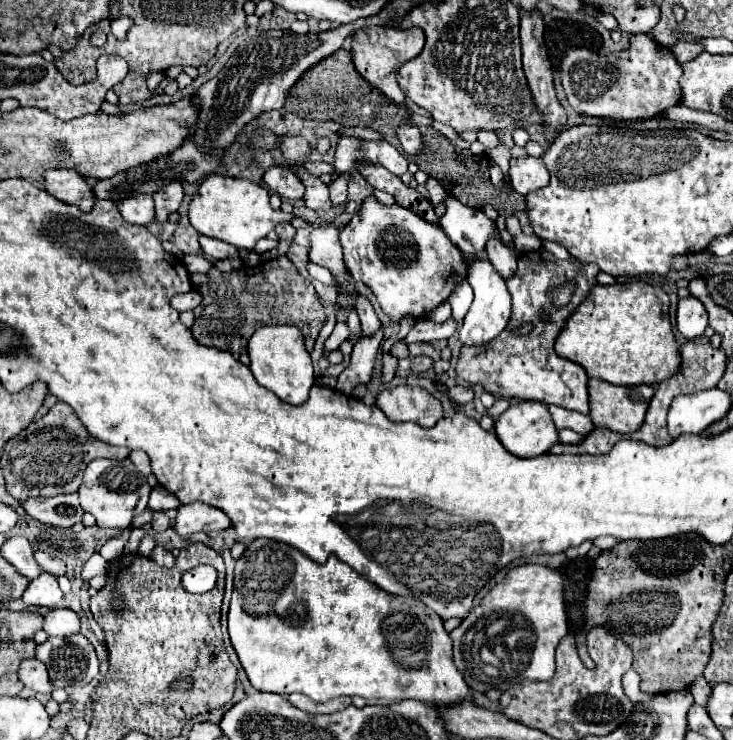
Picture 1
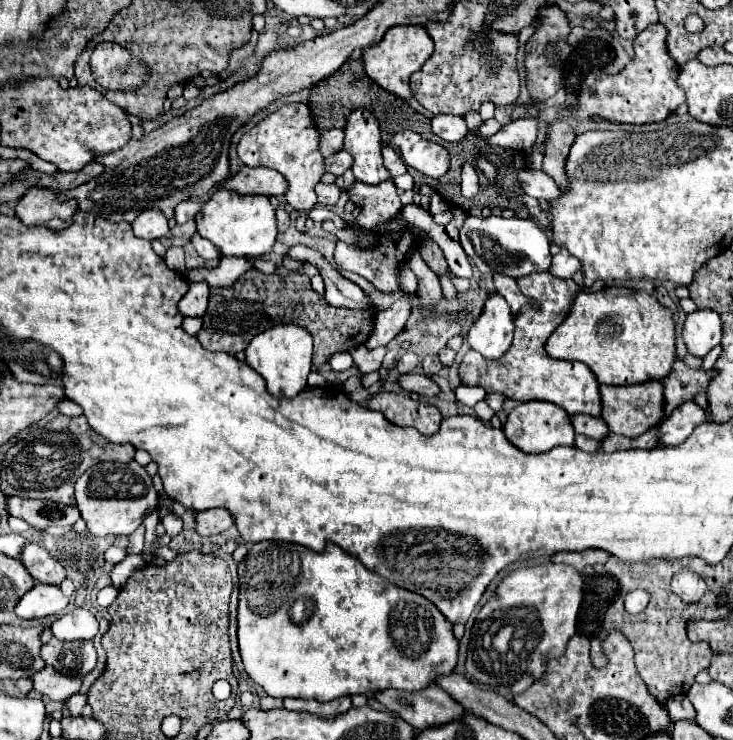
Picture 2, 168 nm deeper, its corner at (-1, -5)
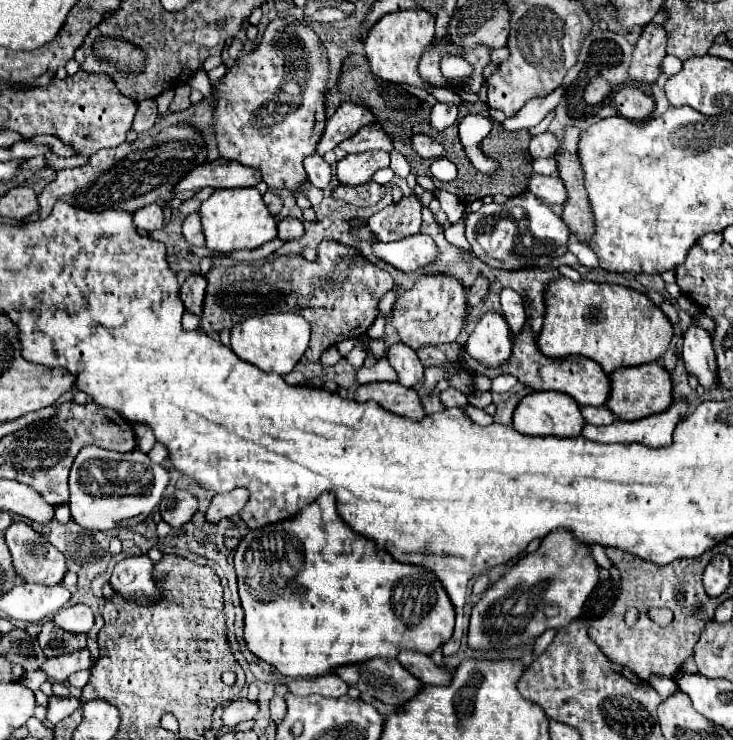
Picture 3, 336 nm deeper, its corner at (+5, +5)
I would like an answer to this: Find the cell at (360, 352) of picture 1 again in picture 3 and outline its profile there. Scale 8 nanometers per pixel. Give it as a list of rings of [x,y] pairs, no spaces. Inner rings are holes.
[[[413,234],[397,242],[377,242],[373,250],[381,260],[397,266],[403,272],[417,270],[437,258],[435,254],[437,246],[427,234]],[[419,252],[429,252],[429,254],[419,254]]]

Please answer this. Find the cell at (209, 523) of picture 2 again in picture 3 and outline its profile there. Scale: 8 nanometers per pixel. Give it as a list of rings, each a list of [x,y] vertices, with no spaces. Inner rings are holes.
[[[235,488],[233,492],[217,494],[205,512],[207,520],[219,522],[223,518],[231,518],[241,512],[241,508],[247,504],[247,500],[249,500],[249,492],[245,492],[245,488]]]

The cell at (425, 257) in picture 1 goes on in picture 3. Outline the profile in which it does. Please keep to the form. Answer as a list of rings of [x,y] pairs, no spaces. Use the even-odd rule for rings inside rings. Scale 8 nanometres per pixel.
[[[371,150],[371,152],[359,152],[359,154],[345,154],[335,166],[335,176],[341,184],[367,184],[379,168],[389,166],[389,152],[383,150]]]

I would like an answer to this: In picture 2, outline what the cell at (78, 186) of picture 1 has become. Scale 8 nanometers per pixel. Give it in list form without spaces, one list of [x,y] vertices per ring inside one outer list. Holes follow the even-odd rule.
[[[33,186],[19,200],[15,214],[27,226],[45,226],[49,230],[63,230],[71,226],[73,214],[77,212],[75,202],[59,202],[59,190],[47,190]]]

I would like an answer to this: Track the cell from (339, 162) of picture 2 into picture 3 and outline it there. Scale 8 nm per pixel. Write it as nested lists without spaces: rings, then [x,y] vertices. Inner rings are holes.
[[[377,122],[367,124],[365,128],[359,128],[359,132],[353,134],[353,136],[355,138],[349,138],[349,140],[339,144],[345,152],[367,152],[367,150],[393,152],[395,150],[393,148],[393,138]]]

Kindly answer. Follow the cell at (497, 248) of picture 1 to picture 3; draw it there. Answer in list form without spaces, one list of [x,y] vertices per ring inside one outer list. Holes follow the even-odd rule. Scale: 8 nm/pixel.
[[[505,288],[501,292],[501,306],[503,306],[503,316],[509,324],[511,336],[517,336],[523,330],[523,324],[525,324],[525,308],[523,308],[521,296],[515,290]]]

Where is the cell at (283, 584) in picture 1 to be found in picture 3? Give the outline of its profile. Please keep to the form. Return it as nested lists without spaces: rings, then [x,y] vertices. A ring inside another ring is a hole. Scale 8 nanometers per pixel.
[[[323,492],[309,508],[303,508],[297,518],[293,520],[281,520],[277,524],[267,524],[265,528],[249,530],[243,540],[237,546],[235,552],[235,570],[239,578],[239,596],[245,610],[245,642],[249,652],[253,652],[259,660],[275,666],[281,674],[291,678],[307,678],[307,676],[323,676],[331,672],[335,666],[351,664],[351,662],[365,662],[371,658],[397,658],[401,650],[417,650],[421,654],[431,656],[439,646],[443,646],[451,638],[451,630],[455,626],[455,608],[445,592],[445,588],[439,584],[437,576],[423,568],[423,566],[411,566],[395,562],[393,556],[389,556],[385,550],[377,548],[373,540],[365,536],[357,536],[343,520],[337,516],[337,504],[333,500],[333,492]]]

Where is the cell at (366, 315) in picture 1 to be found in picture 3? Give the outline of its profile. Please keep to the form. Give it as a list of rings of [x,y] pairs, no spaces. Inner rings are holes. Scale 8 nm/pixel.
[[[283,218],[279,222],[279,238],[281,240],[297,240],[305,234],[301,220],[297,218]]]

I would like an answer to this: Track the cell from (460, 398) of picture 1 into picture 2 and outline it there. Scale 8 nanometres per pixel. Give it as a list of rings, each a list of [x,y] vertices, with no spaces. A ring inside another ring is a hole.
[[[413,372],[411,374],[405,374],[405,376],[401,376],[399,384],[407,392],[415,392],[415,394],[421,394],[421,396],[439,396],[441,394],[439,384],[433,382],[425,374],[413,374]]]

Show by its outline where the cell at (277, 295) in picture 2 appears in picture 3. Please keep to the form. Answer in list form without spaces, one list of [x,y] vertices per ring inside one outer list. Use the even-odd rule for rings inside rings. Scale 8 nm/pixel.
[[[323,240],[319,244],[315,262],[293,254],[267,262],[235,262],[227,268],[211,268],[207,282],[201,316],[201,328],[205,332],[231,330],[237,322],[257,314],[297,312],[313,328],[313,340],[305,352],[309,362],[319,362],[323,350],[341,340],[363,336],[377,318],[379,300],[393,288],[389,272],[365,260],[355,248],[335,240]]]

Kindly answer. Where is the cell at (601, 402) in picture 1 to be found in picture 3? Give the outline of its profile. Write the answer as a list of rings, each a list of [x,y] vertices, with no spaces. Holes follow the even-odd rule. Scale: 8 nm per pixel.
[[[657,362],[619,368],[611,374],[611,396],[607,400],[607,406],[619,420],[639,420],[649,414],[665,412],[671,406],[671,402],[673,402],[671,374]]]

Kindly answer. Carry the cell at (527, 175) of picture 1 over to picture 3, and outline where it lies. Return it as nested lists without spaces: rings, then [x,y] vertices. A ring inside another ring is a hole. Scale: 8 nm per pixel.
[[[531,174],[529,178],[529,190],[543,202],[547,204],[565,204],[565,186],[563,180],[553,174],[553,176],[541,176],[541,174]]]

